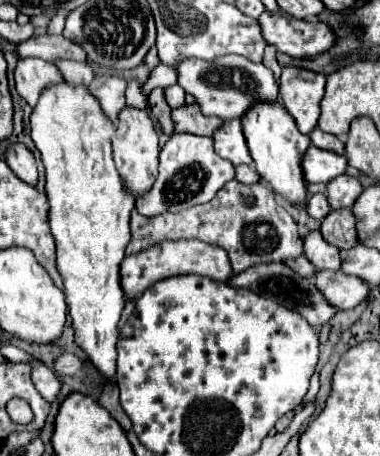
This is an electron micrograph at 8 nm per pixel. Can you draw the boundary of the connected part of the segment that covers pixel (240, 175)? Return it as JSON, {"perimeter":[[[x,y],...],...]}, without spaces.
{"perimeter":[[[237,166],[237,174],[235,178],[239,182],[245,182],[245,184],[253,184],[253,182],[259,182],[259,174],[253,166]]]}

